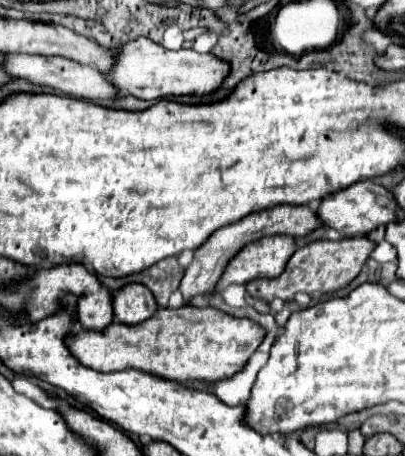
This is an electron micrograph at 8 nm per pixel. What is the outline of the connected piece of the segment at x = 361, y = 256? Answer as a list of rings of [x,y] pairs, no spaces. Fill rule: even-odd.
[[[347,237],[343,241],[313,241],[307,247],[301,247],[293,253],[293,257],[289,259],[285,271],[275,277],[275,279],[253,279],[249,281],[247,293],[255,299],[261,299],[265,303],[271,303],[273,299],[281,299],[285,303],[293,301],[295,293],[303,291],[303,293],[335,293],[337,289],[345,287],[347,283],[351,283],[361,267],[365,265],[369,253],[375,249],[375,243],[369,241],[367,237]]]

